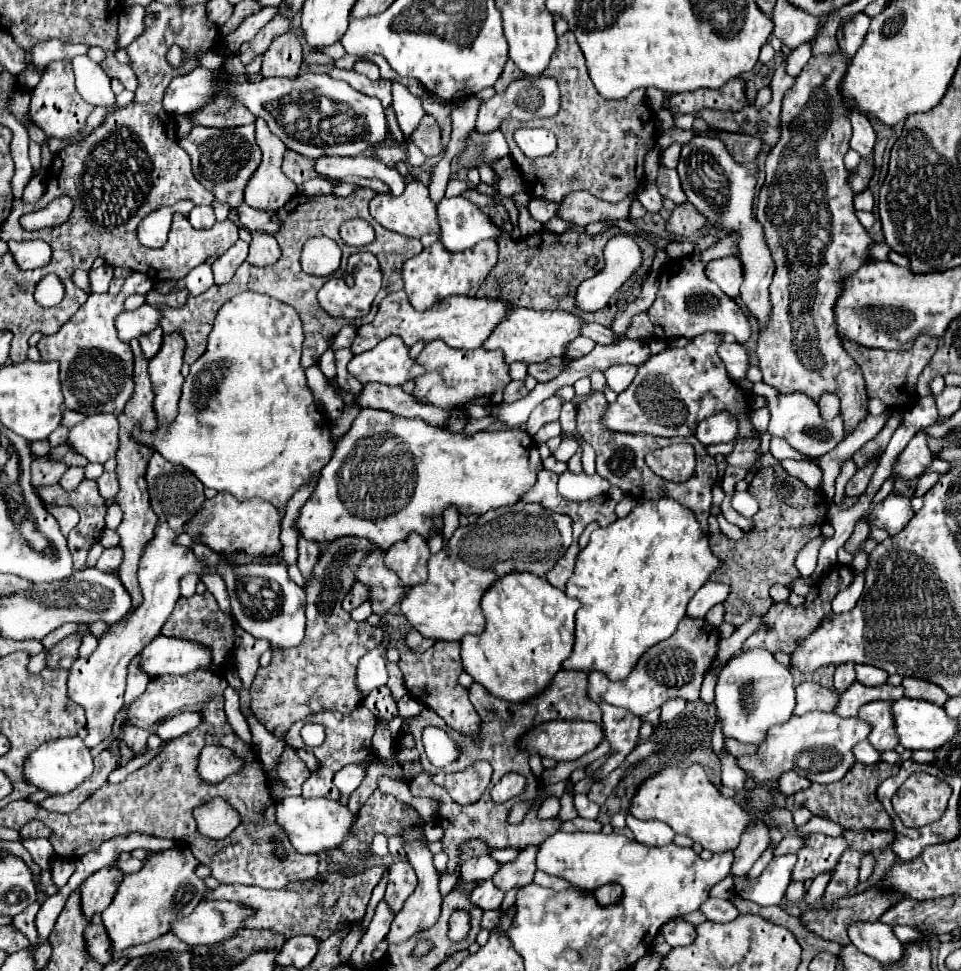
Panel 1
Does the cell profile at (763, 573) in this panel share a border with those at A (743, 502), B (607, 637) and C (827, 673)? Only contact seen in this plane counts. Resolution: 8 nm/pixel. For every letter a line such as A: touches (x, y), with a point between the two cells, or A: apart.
A: touches (756, 501)
B: touches (715, 556)
C: apart

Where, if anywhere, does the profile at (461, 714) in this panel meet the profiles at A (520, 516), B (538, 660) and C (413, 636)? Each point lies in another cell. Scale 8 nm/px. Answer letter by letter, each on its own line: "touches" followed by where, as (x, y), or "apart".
A: touches (447, 640)
B: touches (460, 657)
C: touches (422, 650)

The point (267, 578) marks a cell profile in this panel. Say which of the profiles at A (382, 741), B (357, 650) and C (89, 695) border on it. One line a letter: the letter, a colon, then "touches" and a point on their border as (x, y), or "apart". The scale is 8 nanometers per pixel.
A: apart
B: touches (304, 625)
C: touches (198, 557)

